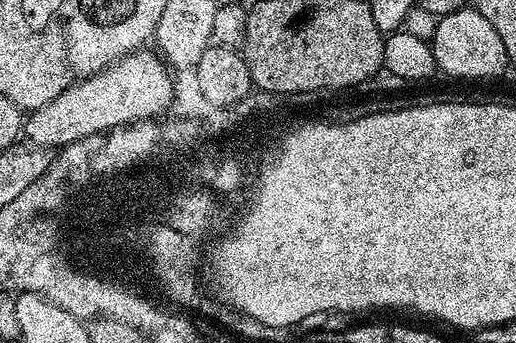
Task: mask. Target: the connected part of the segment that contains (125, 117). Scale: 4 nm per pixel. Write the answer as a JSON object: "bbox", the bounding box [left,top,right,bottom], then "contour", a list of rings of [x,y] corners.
{"bbox":[23,47,170,151],"contour":[[[147,47],[125,54],[99,73],[61,91],[61,95],[45,103],[45,107],[34,110],[23,122],[25,137],[31,140],[28,142],[32,146],[55,151],[86,141],[94,133],[106,133],[132,121],[143,120],[144,114],[163,108],[170,97],[170,85],[162,69],[165,64],[158,52]]]}

